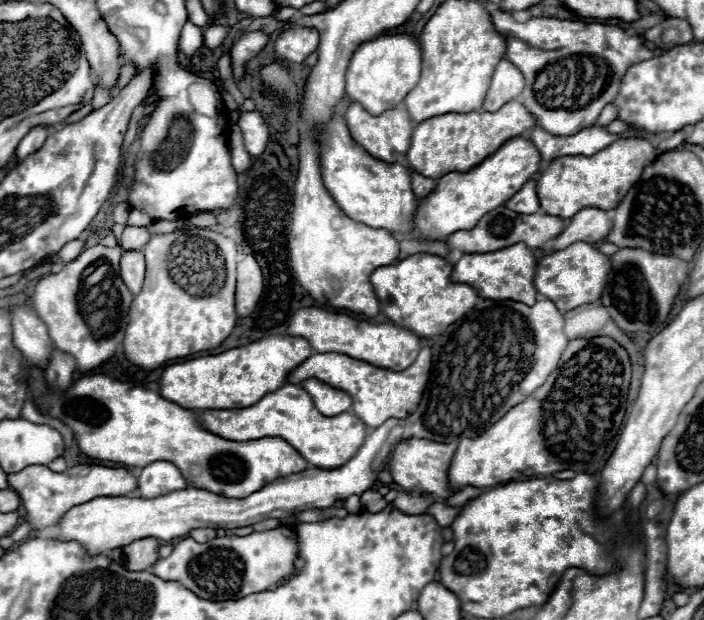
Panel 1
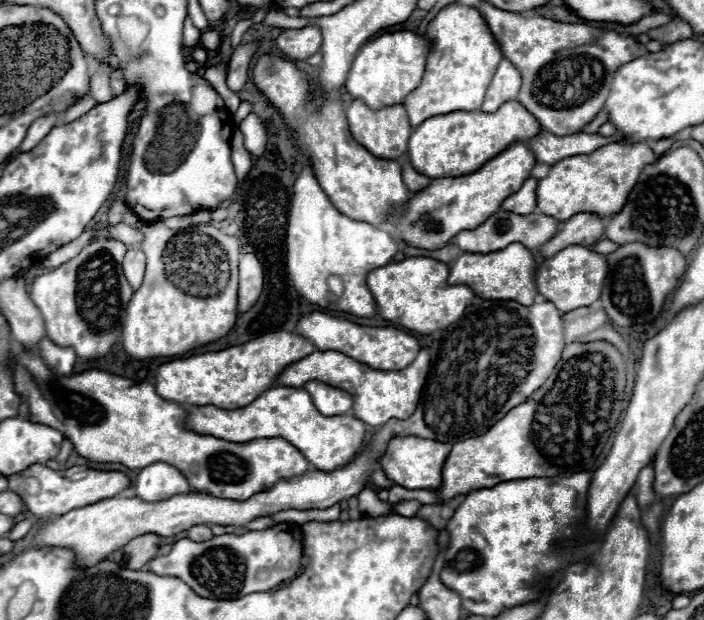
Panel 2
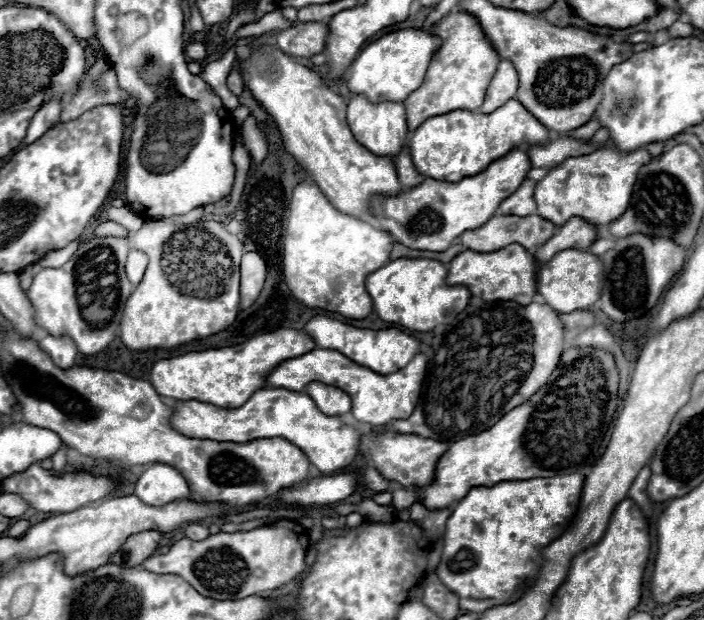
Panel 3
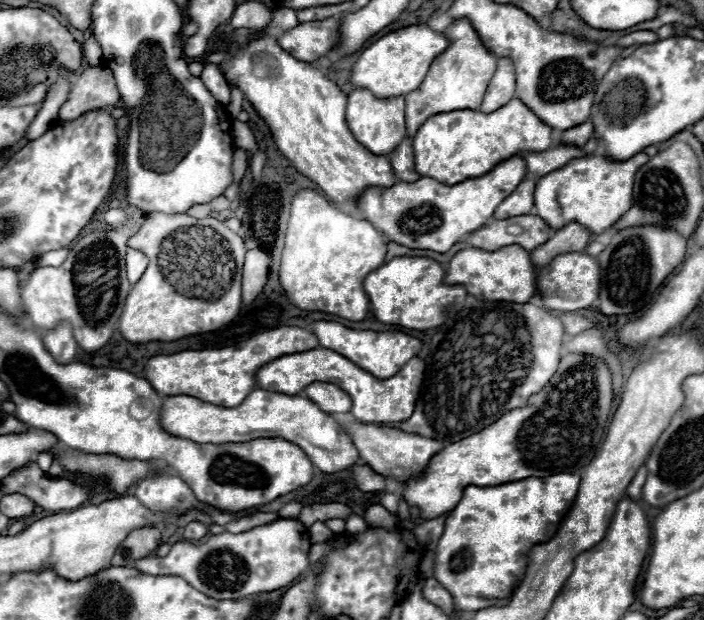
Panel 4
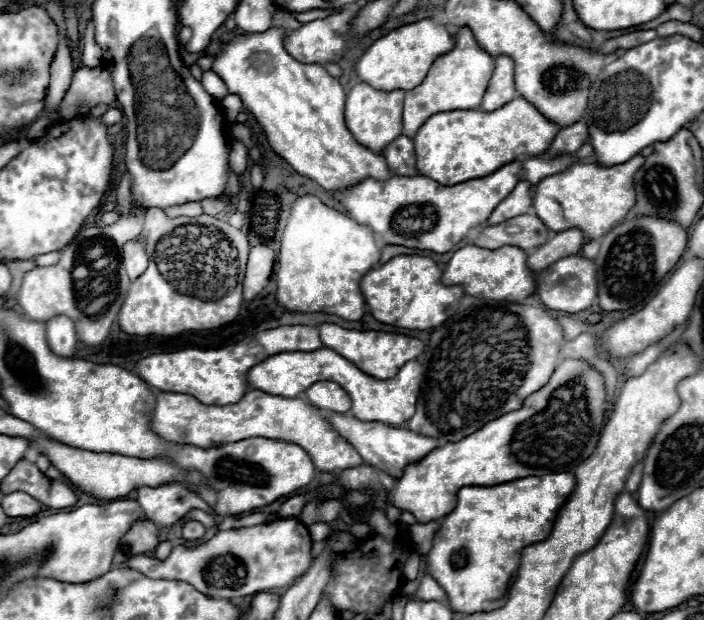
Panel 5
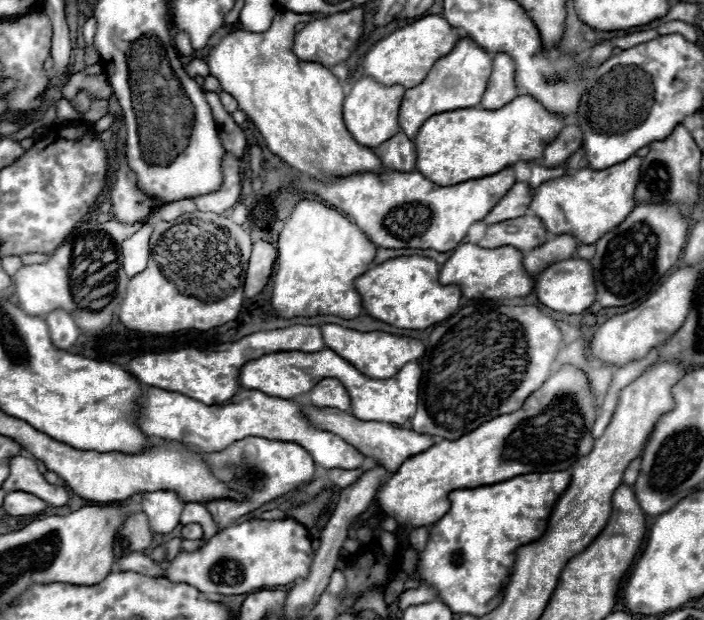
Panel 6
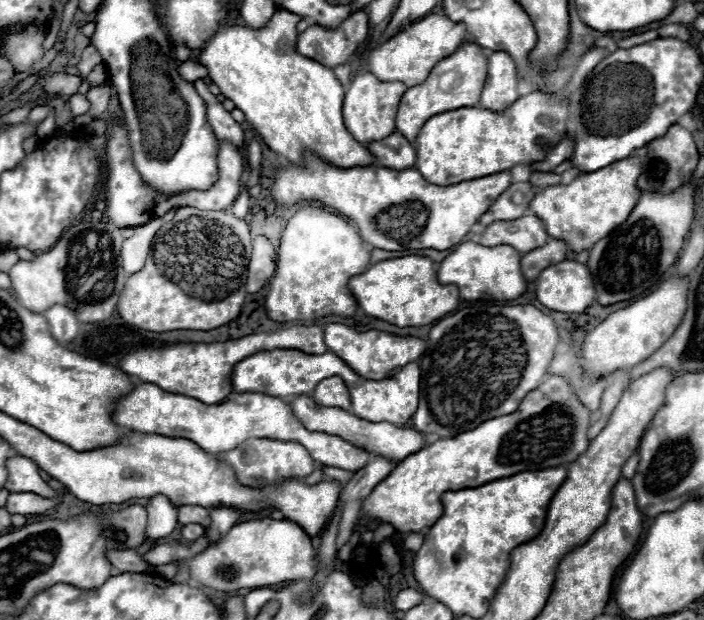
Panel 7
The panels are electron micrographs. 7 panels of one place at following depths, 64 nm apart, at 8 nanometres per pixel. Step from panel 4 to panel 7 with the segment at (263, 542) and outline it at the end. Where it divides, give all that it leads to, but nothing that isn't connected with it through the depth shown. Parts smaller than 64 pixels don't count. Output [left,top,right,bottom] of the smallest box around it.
[108,520,316,592]

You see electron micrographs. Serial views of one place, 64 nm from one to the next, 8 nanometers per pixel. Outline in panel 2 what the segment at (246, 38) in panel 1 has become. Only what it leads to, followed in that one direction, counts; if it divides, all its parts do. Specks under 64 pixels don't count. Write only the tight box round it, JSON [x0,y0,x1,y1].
[226,40,260,92]

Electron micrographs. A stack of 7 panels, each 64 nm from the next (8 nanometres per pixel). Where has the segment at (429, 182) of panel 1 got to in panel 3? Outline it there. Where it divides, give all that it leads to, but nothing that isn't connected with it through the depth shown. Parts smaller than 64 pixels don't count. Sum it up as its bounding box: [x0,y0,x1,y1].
[394,148,426,188]

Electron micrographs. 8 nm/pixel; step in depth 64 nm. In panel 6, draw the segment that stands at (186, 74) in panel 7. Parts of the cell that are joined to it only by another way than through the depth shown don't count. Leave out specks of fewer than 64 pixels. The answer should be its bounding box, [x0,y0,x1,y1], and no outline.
[184,58,208,78]

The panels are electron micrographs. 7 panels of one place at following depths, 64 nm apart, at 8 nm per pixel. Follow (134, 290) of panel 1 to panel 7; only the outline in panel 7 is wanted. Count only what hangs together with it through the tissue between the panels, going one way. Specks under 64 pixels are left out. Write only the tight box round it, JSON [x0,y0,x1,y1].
[122,218,164,274]

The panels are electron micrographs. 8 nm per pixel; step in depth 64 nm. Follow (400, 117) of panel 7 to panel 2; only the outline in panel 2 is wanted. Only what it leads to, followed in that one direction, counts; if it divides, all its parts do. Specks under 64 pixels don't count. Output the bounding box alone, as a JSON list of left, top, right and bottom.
[404,2,502,126]

